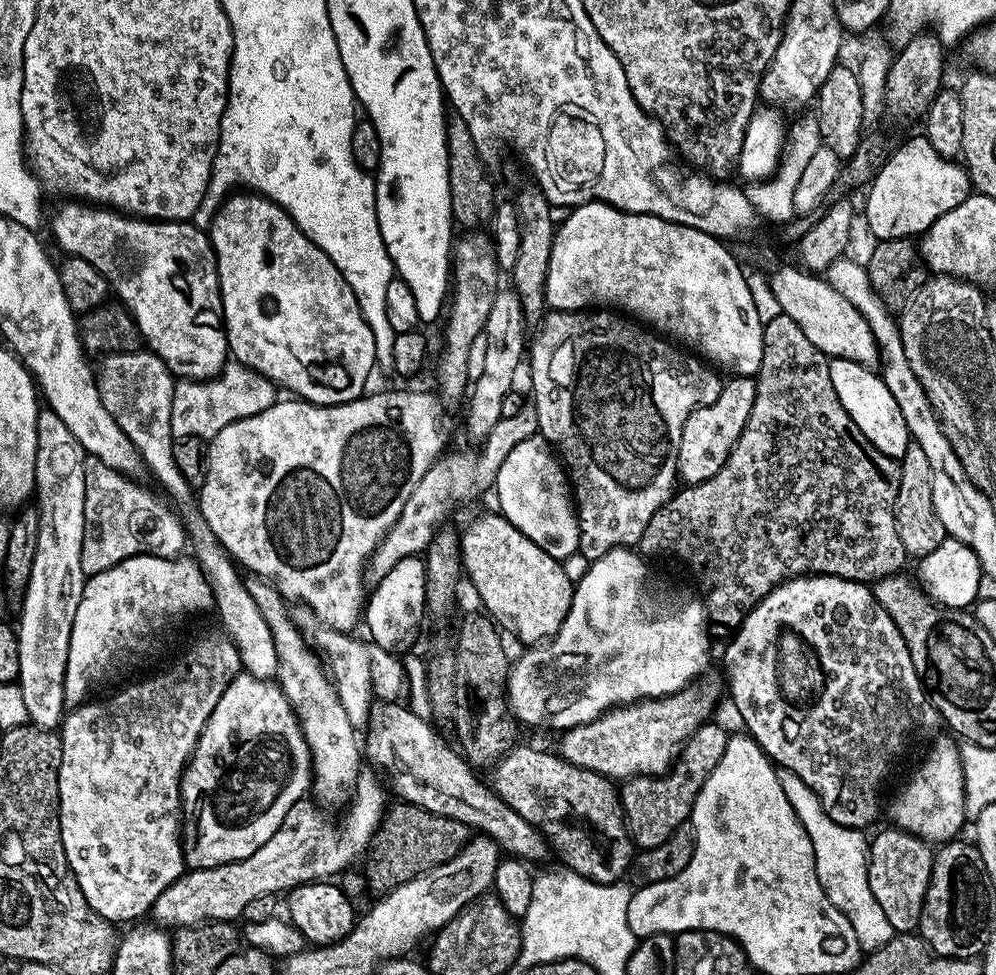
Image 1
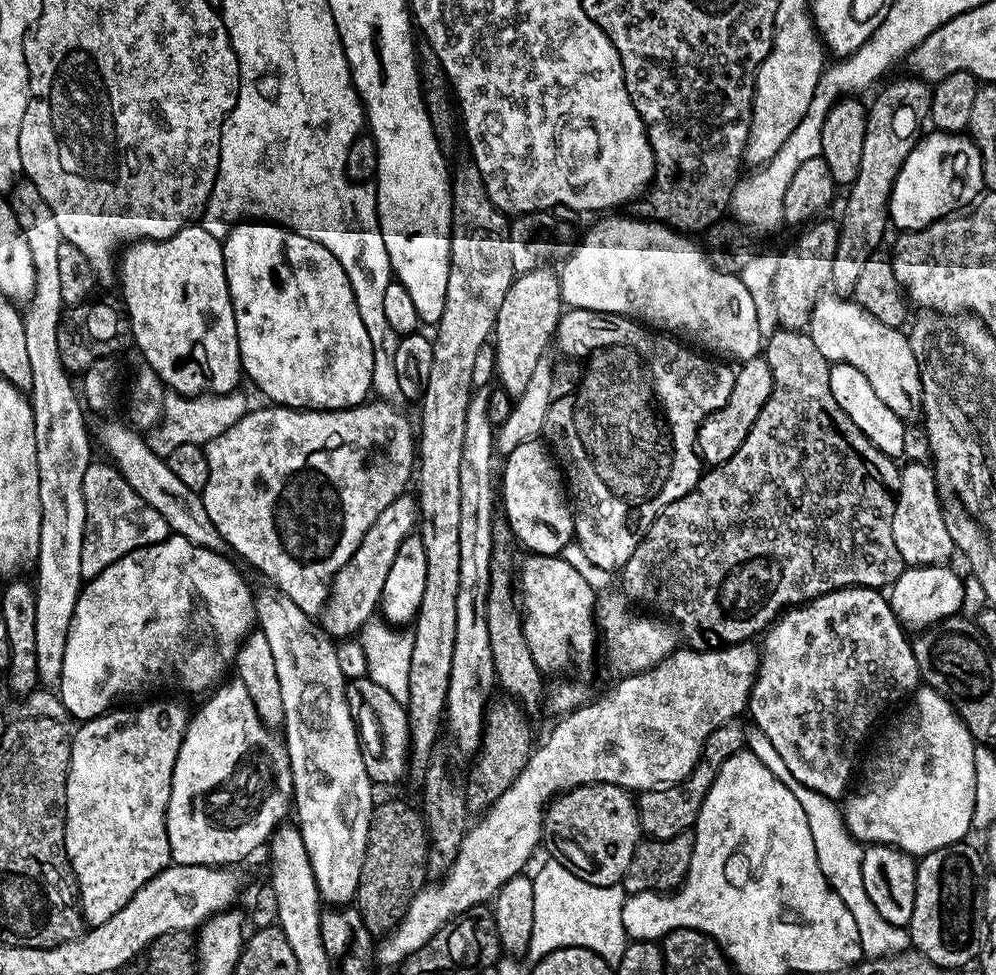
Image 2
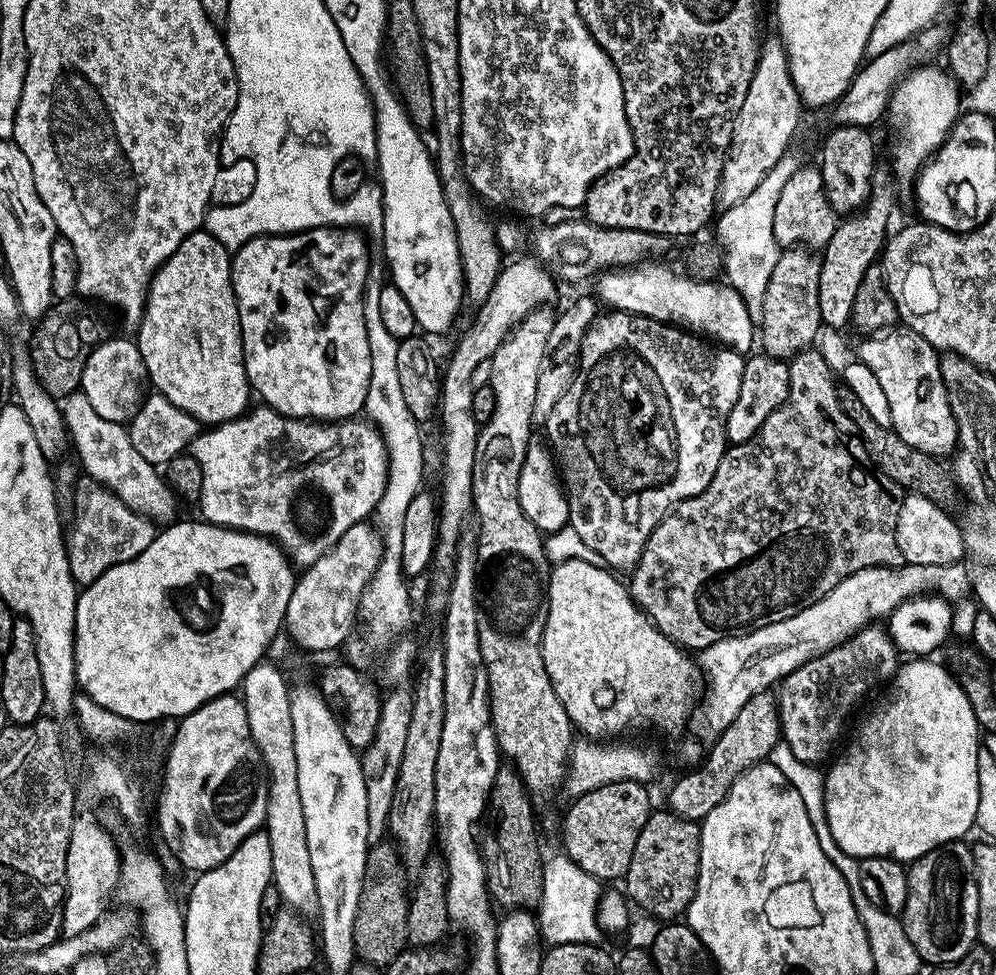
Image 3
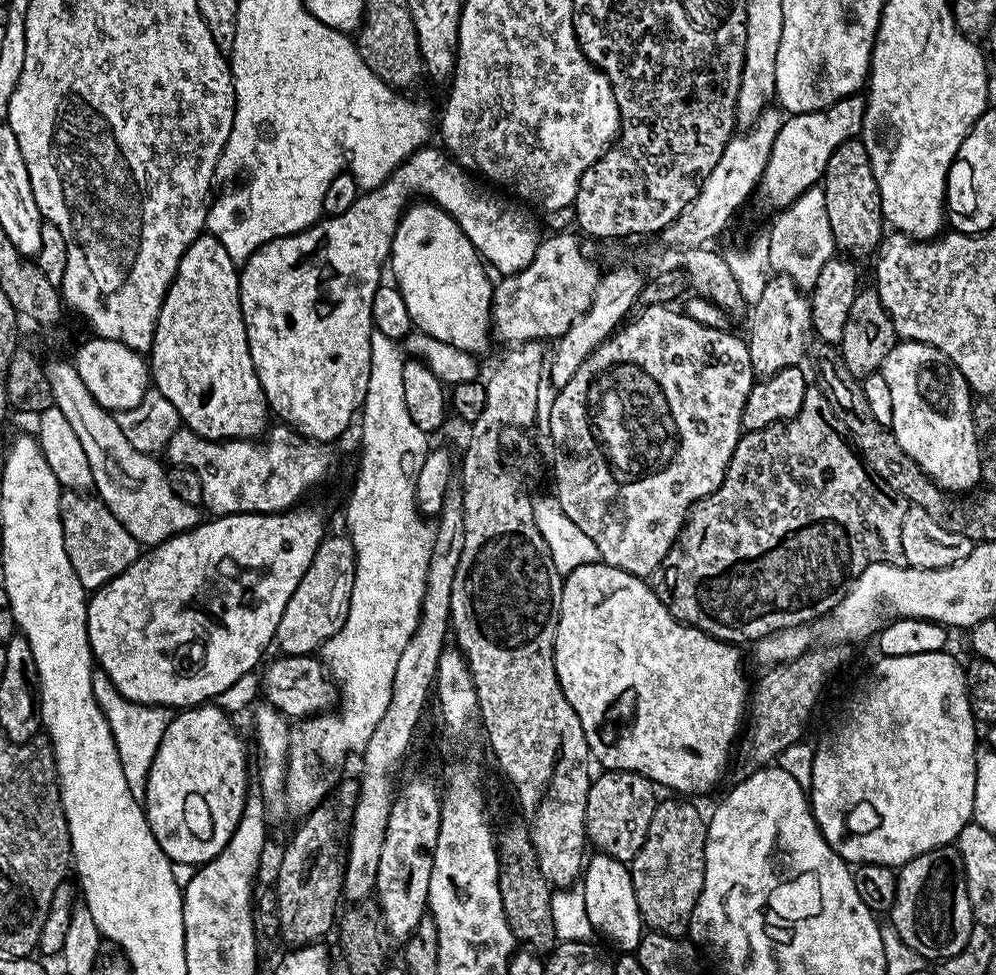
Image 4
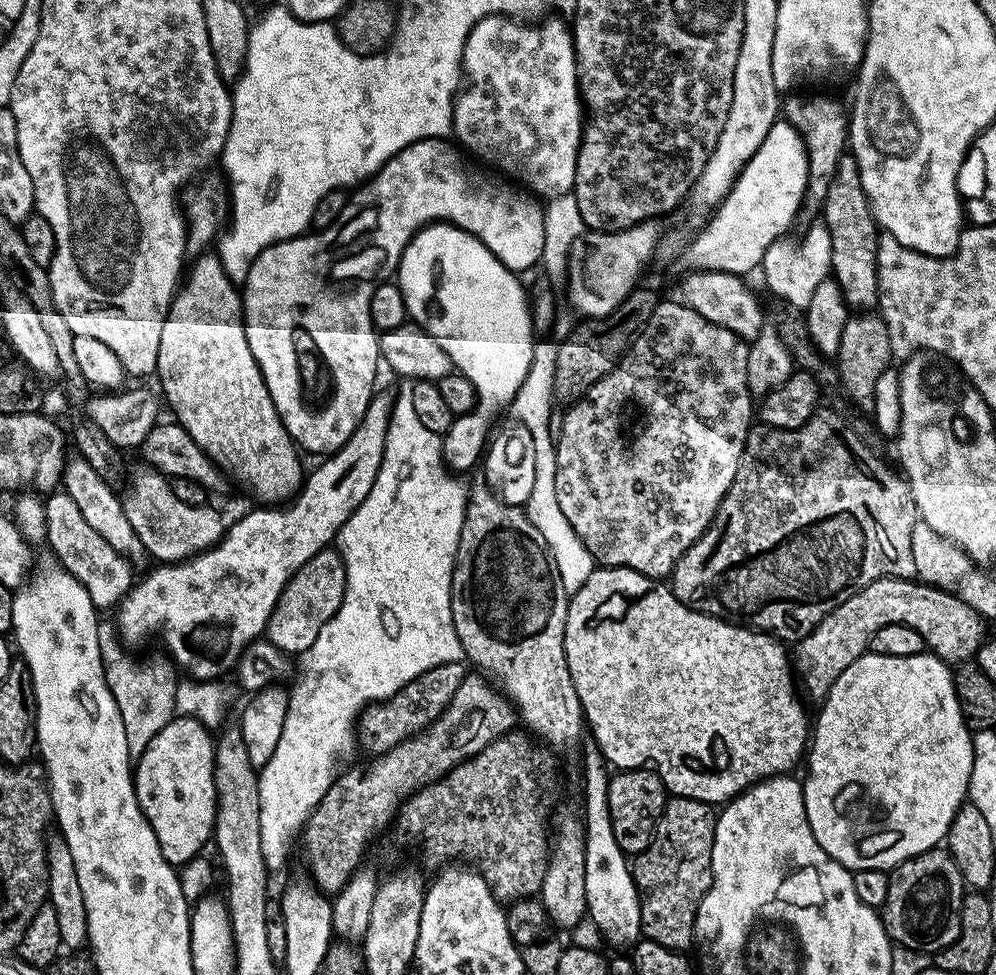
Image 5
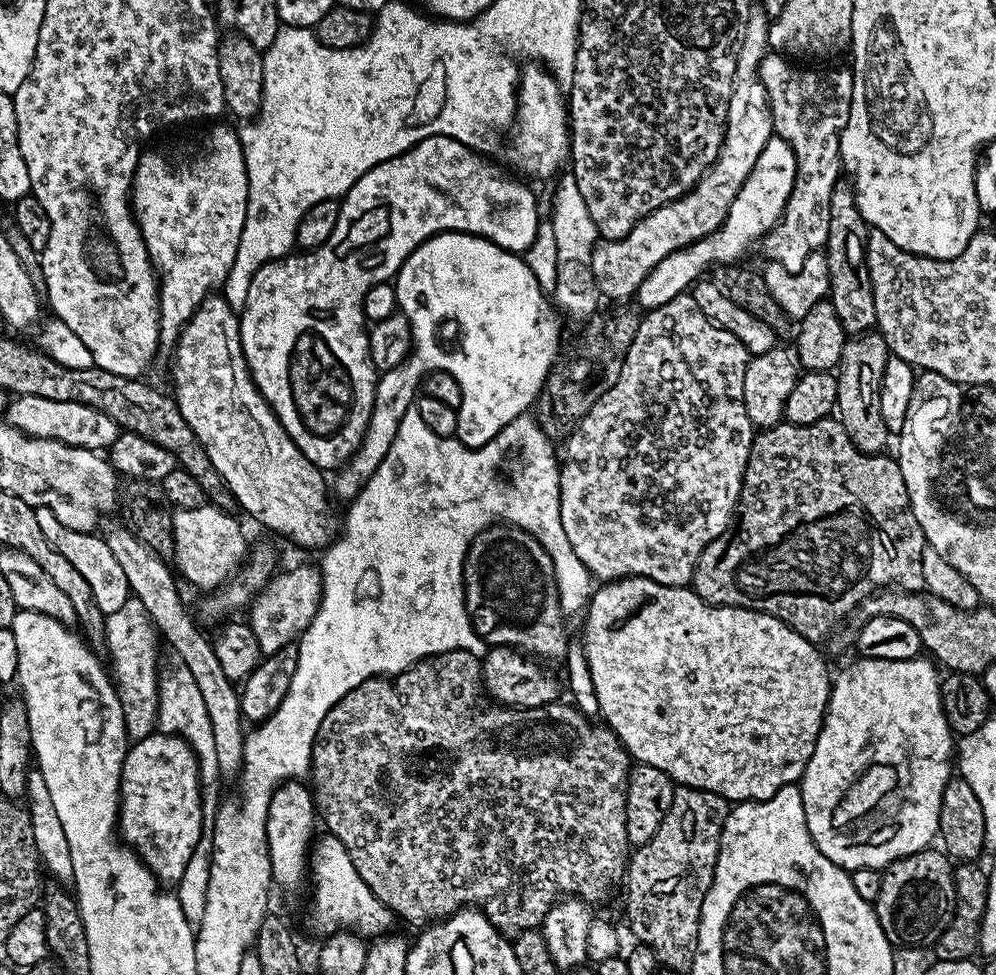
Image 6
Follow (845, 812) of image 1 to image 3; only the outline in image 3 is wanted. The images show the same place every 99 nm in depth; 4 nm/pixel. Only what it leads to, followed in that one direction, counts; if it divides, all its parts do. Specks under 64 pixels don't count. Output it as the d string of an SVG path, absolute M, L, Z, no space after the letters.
M869 626L855 632L839 648L831 648L823 656L814 657L785 676L778 685L776 709L780 712L783 743L794 750L794 758L813 766L819 765L819 760L827 761L833 755L832 747L844 728L844 715L871 688L887 685L895 676L897 667L898 653L888 636L887 627Z

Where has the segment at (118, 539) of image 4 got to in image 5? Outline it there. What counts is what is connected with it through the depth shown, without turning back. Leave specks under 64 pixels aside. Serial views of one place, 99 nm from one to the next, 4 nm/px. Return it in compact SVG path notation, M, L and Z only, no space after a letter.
M56 490L44 500L44 535L46 544L52 547L52 552L60 567L65 568L90 594L90 602L98 610L115 609L120 601L128 595L128 591L134 583L132 576L133 565L127 556L118 554L106 538L100 537L94 529L88 525L86 518L78 511L74 498L70 498L67 492Z

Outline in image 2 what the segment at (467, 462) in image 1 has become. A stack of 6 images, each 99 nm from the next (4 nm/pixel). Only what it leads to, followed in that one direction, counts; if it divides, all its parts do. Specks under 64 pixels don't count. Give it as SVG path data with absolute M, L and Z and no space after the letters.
M415 495L400 496L366 530L358 550L354 550L352 560L336 572L336 577L328 589L328 601L324 603L324 611L319 613L318 620L329 637L348 636L359 633L360 627L371 616L377 615L380 606L382 586L386 582L386 574L390 574L390 562L394 562L394 554L398 554L398 546L406 536L413 535L418 524L418 500Z

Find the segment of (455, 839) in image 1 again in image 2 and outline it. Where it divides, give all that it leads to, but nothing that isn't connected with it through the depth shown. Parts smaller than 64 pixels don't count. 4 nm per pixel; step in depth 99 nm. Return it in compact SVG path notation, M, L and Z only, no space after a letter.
M384 800L375 805L370 818L366 858L362 858L362 878L354 906L373 937L392 931L404 917L404 911L418 886L429 879L427 872L428 832L424 817L404 800Z

